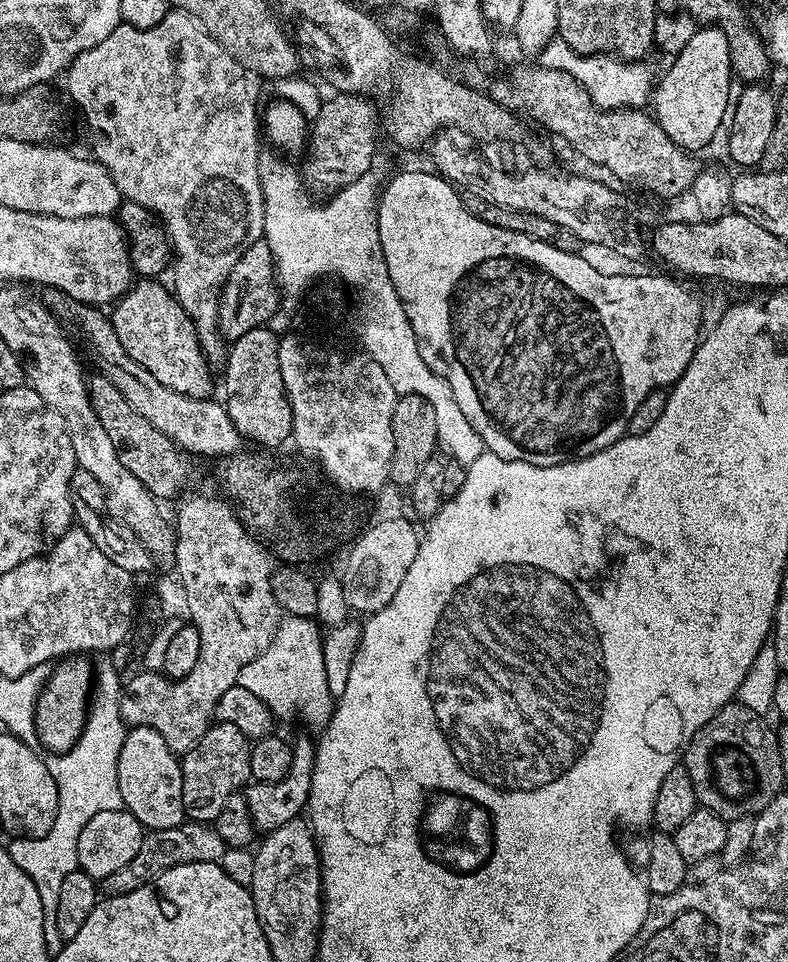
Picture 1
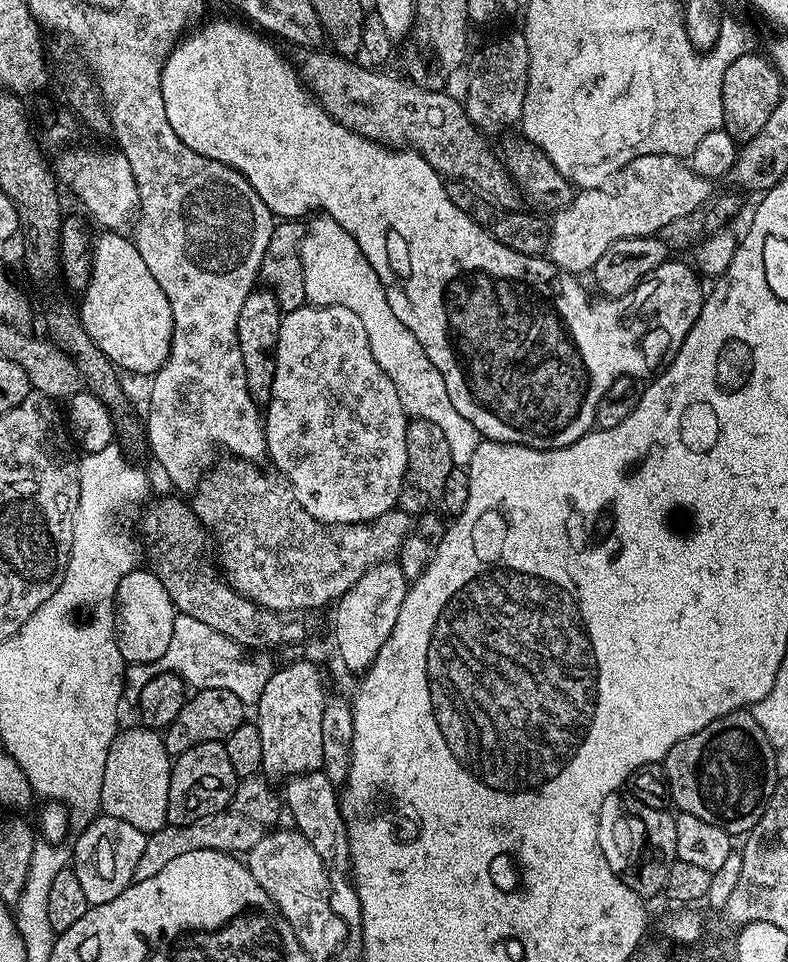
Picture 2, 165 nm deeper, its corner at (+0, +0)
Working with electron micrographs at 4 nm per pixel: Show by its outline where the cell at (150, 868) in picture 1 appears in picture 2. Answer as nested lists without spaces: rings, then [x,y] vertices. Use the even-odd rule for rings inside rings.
[[[225,810],[202,818],[198,822],[190,822],[186,826],[168,824],[151,833],[146,842],[146,850],[142,850],[142,858],[138,858],[136,880],[154,878],[174,858],[181,854],[190,854],[190,850],[218,850],[229,854],[247,854],[266,835],[265,829],[259,824],[250,822],[250,818],[242,818],[242,814]]]

